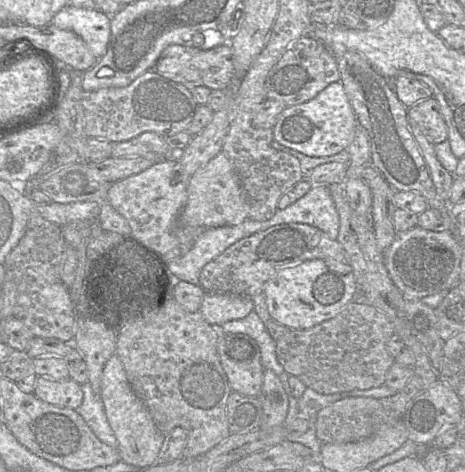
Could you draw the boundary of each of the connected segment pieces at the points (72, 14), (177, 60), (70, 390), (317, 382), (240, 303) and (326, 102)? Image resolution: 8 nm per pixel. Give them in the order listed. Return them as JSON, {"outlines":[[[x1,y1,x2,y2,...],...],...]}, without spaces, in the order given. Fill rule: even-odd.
{"outlines":[[[68,4,54,15,50,24,77,34,99,60,109,43,110,20,111,16,96,8,81,9]],[[170,45,162,52,153,71,166,79,184,85,189,90,200,86,208,87,212,91,227,90,235,77,232,49,227,45,210,50]],[[37,377,34,395,46,403,73,410,77,410,83,400,81,385,70,378,54,381]],[[353,300,333,318,309,329,289,329,274,319,264,324,275,342,276,357,284,372,294,375,307,388,320,394,334,394,355,389,365,390,384,385,387,372,395,363,395,358,386,349,387,341,395,334,394,326,381,311,369,303]],[[205,293,199,313,211,325,239,320,254,308,252,298,229,293]],[[340,81,333,82,313,99,286,107,272,128,273,139,309,157,333,156,346,150,357,128,353,109]]]}

